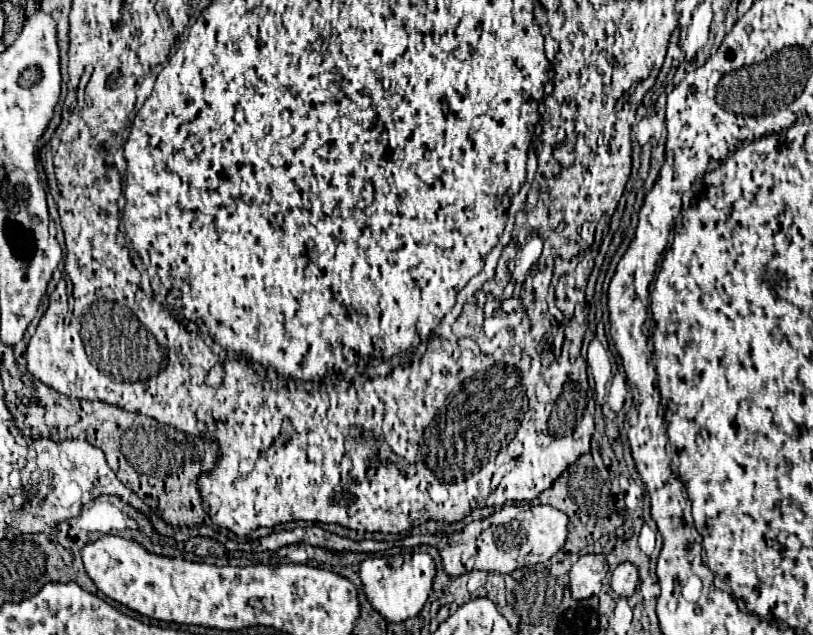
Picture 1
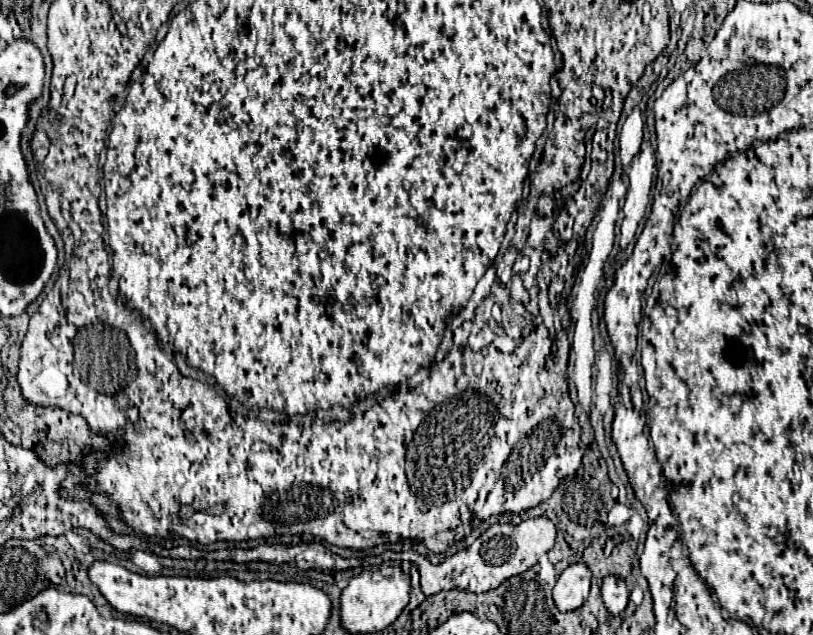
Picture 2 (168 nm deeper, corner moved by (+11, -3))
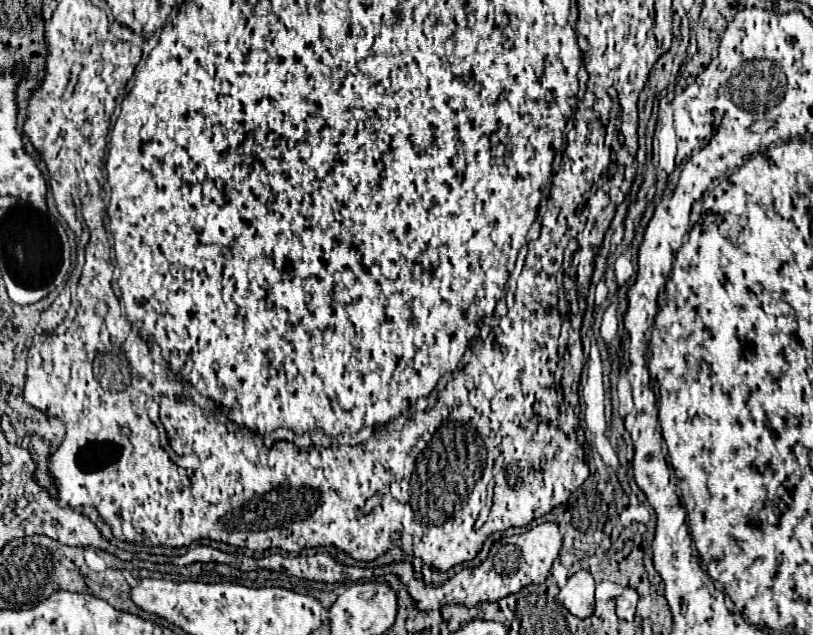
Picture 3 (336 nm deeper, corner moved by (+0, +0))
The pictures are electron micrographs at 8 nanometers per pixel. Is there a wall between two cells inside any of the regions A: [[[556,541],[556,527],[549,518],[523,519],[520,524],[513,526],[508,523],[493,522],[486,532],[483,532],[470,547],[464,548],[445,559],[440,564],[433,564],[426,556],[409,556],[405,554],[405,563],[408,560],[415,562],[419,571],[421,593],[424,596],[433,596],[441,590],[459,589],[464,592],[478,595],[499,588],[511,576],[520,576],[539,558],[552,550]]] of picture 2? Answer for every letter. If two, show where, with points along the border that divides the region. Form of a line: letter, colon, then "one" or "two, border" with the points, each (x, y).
A: one

